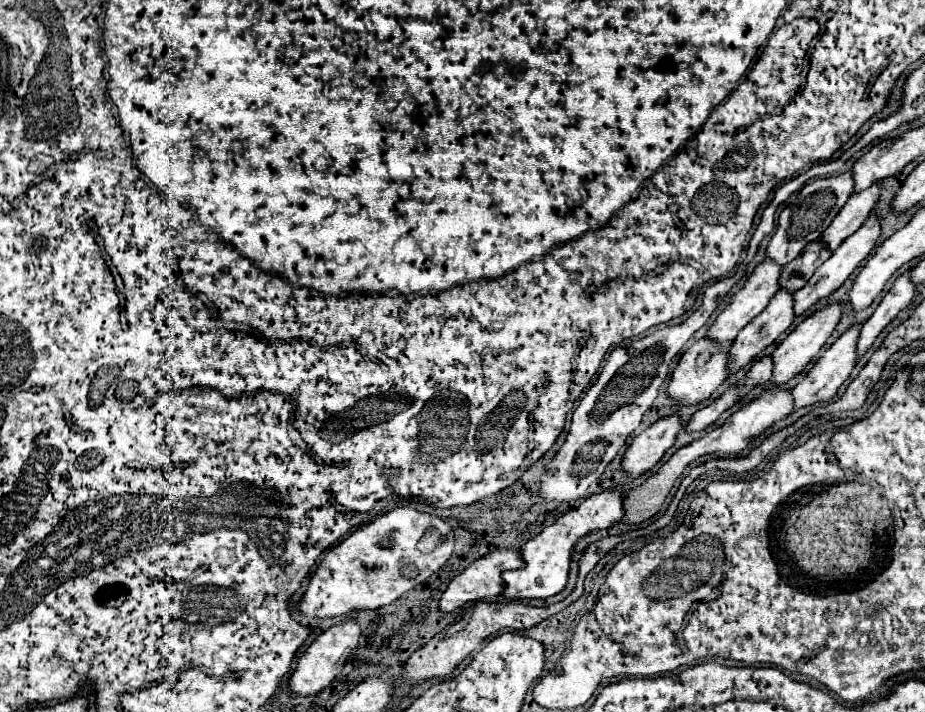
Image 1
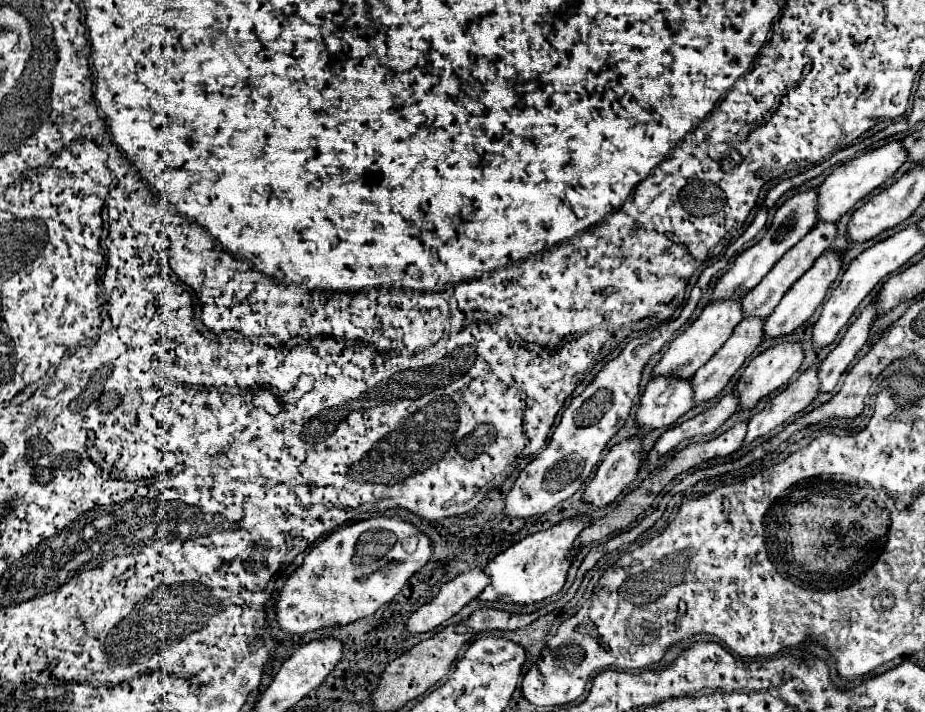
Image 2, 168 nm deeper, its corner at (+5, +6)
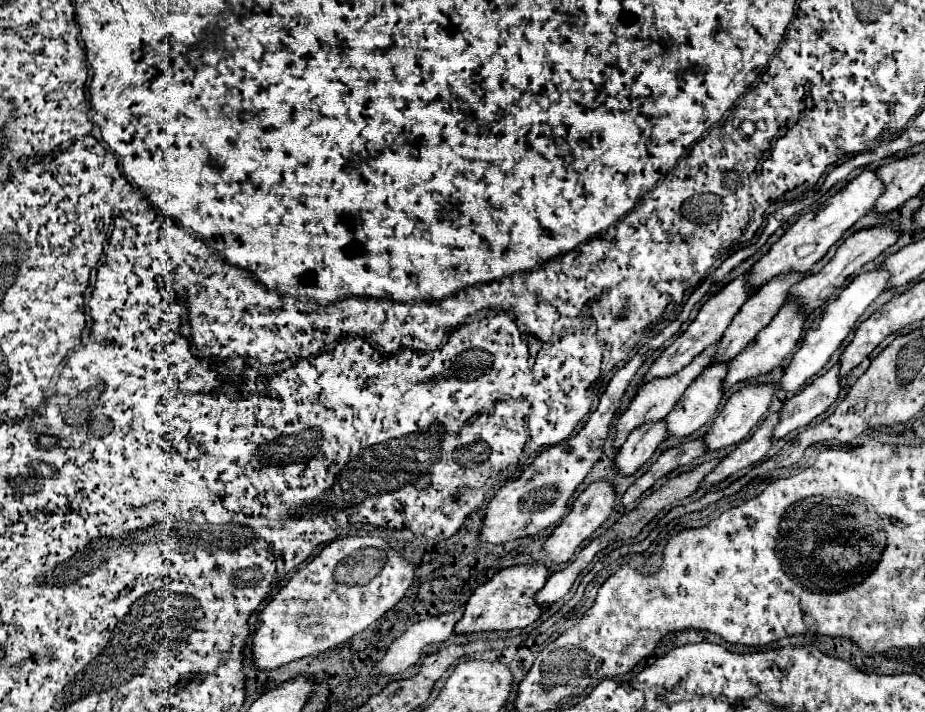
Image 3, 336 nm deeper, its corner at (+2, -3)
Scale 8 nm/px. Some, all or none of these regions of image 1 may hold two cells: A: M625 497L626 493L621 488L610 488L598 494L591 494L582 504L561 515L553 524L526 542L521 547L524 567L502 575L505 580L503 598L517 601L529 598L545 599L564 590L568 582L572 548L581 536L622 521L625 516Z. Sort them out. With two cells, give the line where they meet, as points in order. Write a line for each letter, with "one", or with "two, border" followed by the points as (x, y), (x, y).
A: one

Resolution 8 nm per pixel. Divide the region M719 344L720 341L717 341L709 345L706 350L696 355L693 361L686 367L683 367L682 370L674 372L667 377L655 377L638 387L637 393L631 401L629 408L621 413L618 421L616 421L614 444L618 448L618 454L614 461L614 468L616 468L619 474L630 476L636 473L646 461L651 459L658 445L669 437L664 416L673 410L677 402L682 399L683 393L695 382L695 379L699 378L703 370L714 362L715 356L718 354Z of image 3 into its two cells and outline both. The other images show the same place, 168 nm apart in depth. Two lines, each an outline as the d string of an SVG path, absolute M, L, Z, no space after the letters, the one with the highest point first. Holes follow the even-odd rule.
M720 341L712 343L706 350L696 355L693 361L689 363L686 367L683 367L682 370L674 372L667 377L655 377L638 387L635 397L631 401L629 408L625 412L621 413L618 421L616 421L616 436L614 444L616 448L621 448L627 436L630 434L633 429L643 425L643 423L653 422L658 419L663 419L664 416L668 415L670 411L673 410L673 407L677 405L677 402L682 399L683 393L687 391L689 386L695 379L699 378L699 375L703 373L703 370L710 366L715 360L716 354L718 354Z
M664 418L643 423L633 429L623 446L618 448L614 468L623 476L636 473L646 461L651 459L658 445L668 437L667 423Z

